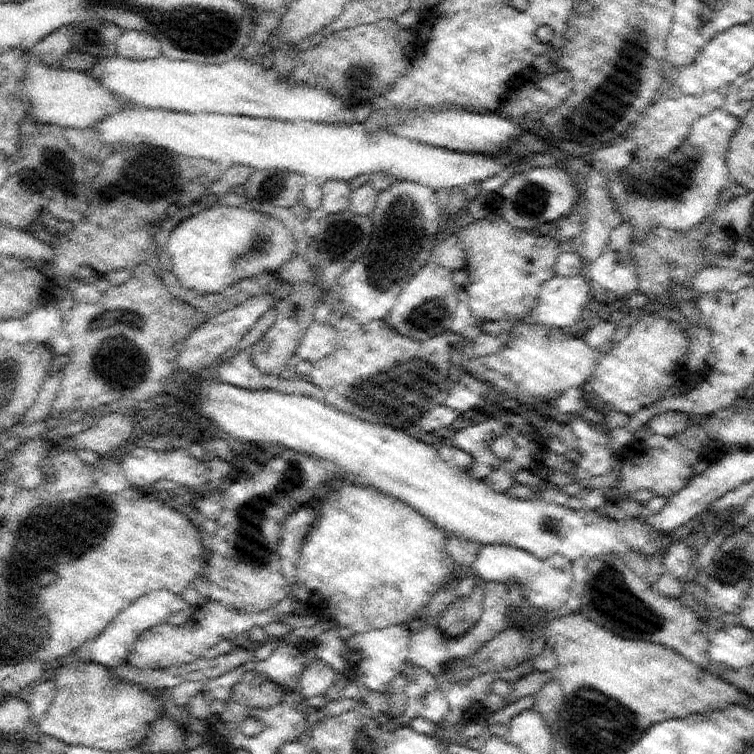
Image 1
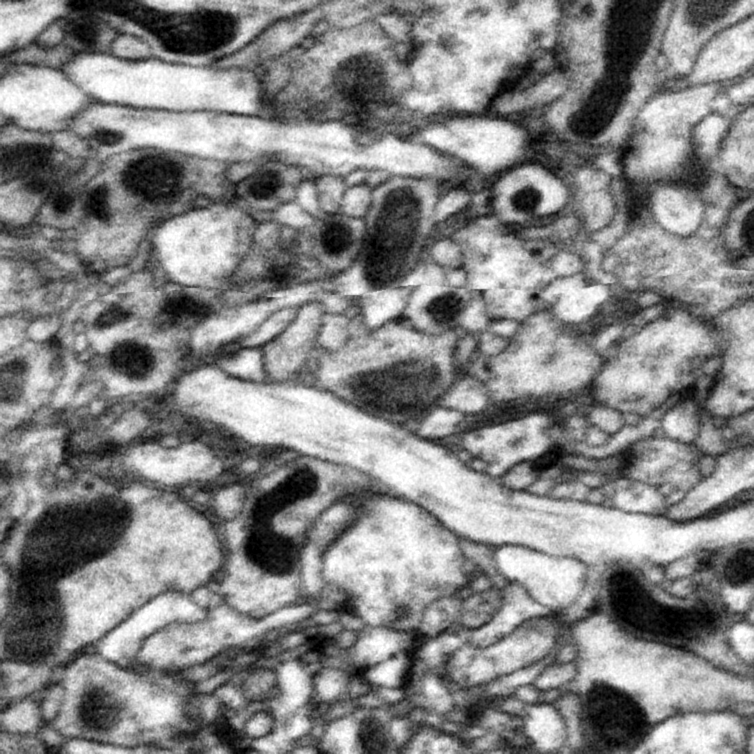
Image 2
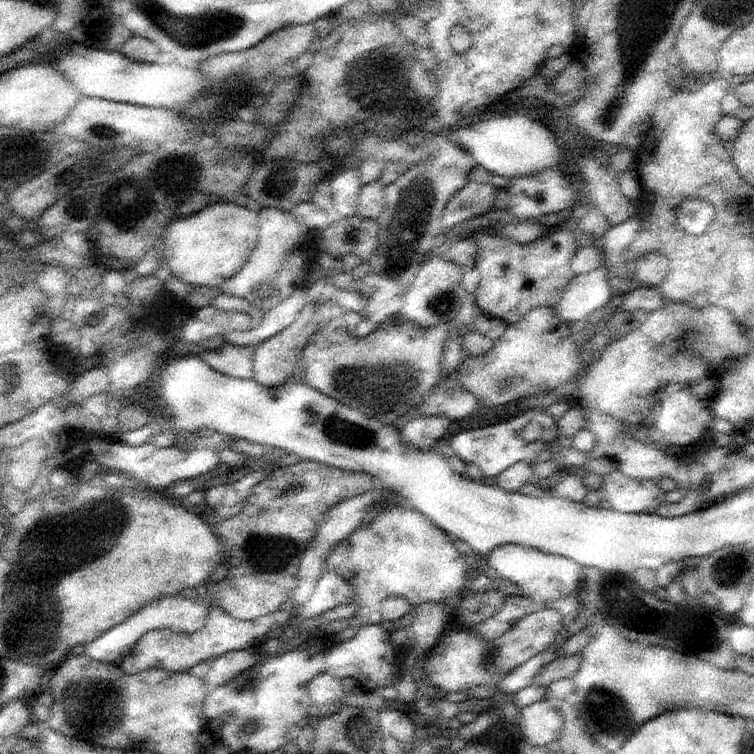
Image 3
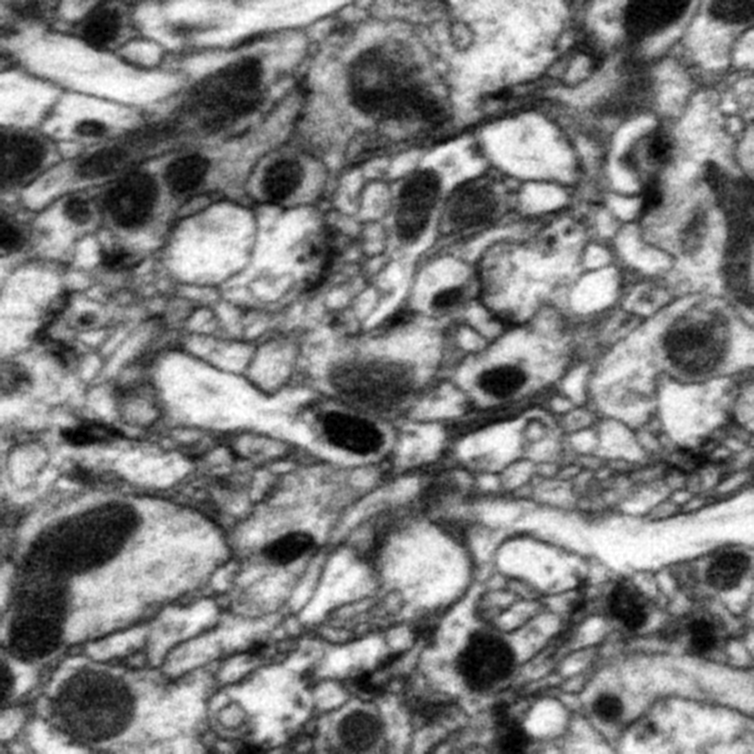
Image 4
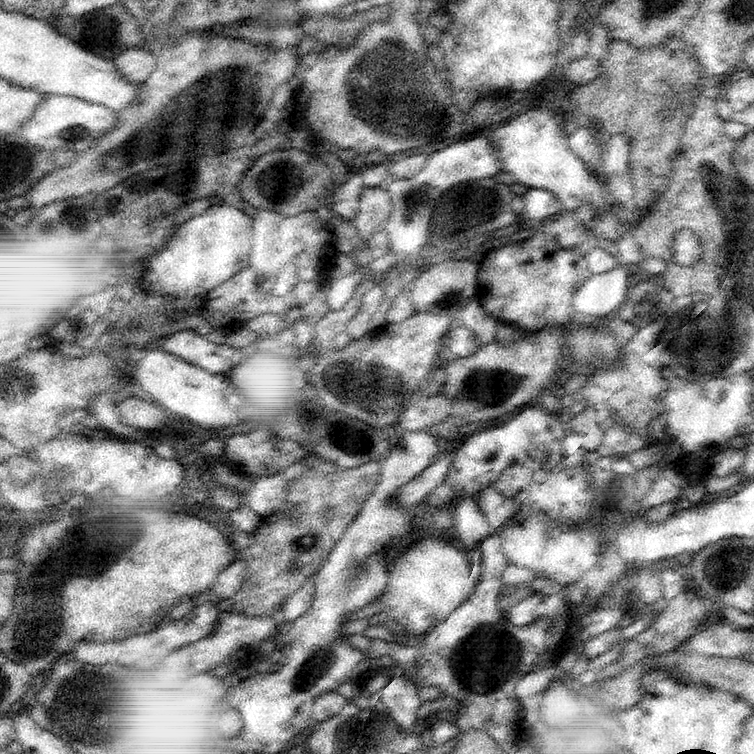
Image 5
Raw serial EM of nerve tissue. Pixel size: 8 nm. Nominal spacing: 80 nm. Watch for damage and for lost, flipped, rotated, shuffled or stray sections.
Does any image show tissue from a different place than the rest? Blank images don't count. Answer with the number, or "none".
none

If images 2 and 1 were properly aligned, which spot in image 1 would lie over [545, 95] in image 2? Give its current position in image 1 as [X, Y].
[555, 94]

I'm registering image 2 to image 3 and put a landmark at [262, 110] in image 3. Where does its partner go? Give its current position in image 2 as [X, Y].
[252, 111]

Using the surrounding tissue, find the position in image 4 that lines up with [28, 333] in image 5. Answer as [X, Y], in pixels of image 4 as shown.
[33, 327]

